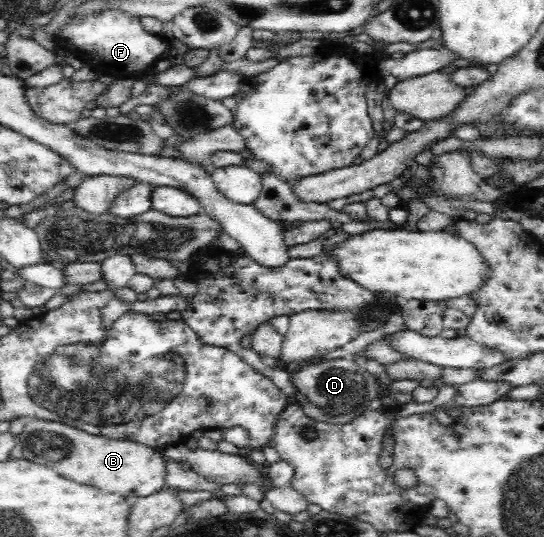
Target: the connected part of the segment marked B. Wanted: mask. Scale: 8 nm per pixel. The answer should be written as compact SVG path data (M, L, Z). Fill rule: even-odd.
M32 419L24 431L17 436L22 446L23 458L36 464L48 464L48 468L76 480L78 484L92 484L102 492L120 492L122 496L150 496L166 484L166 460L162 452L148 445L127 439L110 439L104 436L92 436L79 429L60 422ZM62 452L62 458L50 460L52 454Z

